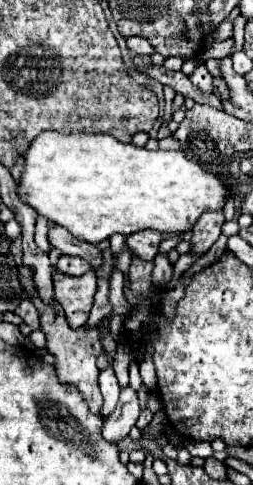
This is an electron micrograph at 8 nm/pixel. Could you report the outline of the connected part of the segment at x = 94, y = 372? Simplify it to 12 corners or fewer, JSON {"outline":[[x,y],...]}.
{"outline":[[31,299],[57,379],[101,415],[97,329],[69,329],[65,313]]}

